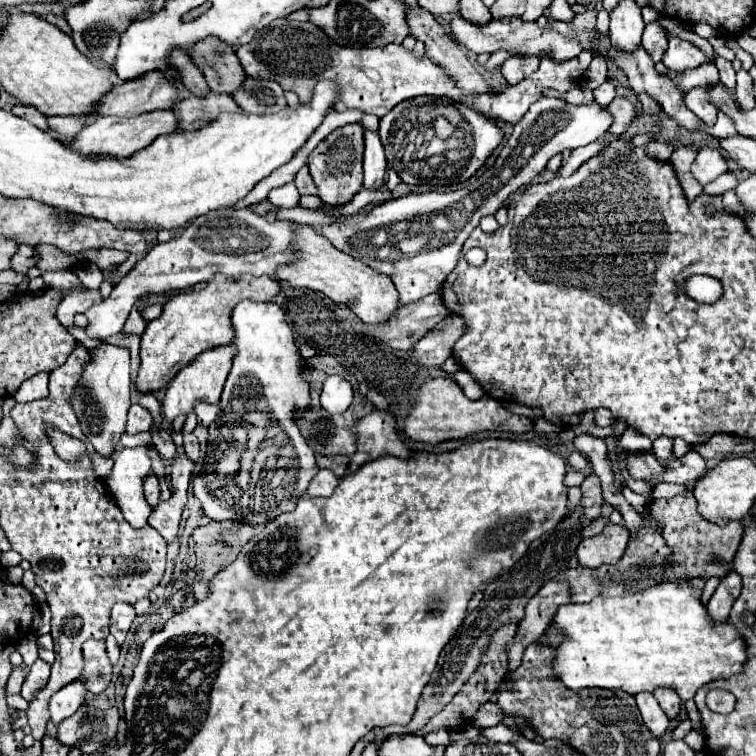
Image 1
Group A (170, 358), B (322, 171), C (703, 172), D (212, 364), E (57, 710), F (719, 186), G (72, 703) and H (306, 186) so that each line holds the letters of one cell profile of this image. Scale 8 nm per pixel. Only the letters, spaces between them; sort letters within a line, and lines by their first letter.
A
B
C
D
E G
F
H

